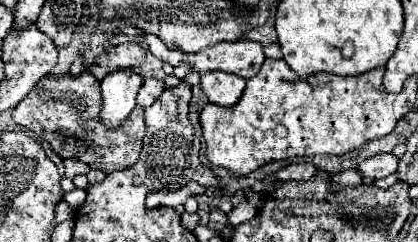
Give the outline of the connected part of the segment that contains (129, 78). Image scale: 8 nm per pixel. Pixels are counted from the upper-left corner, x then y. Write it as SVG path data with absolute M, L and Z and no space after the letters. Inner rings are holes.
M131 69L111 73L101 81L103 107L101 121L109 127L121 125L135 107L135 97L143 85L143 77Z

